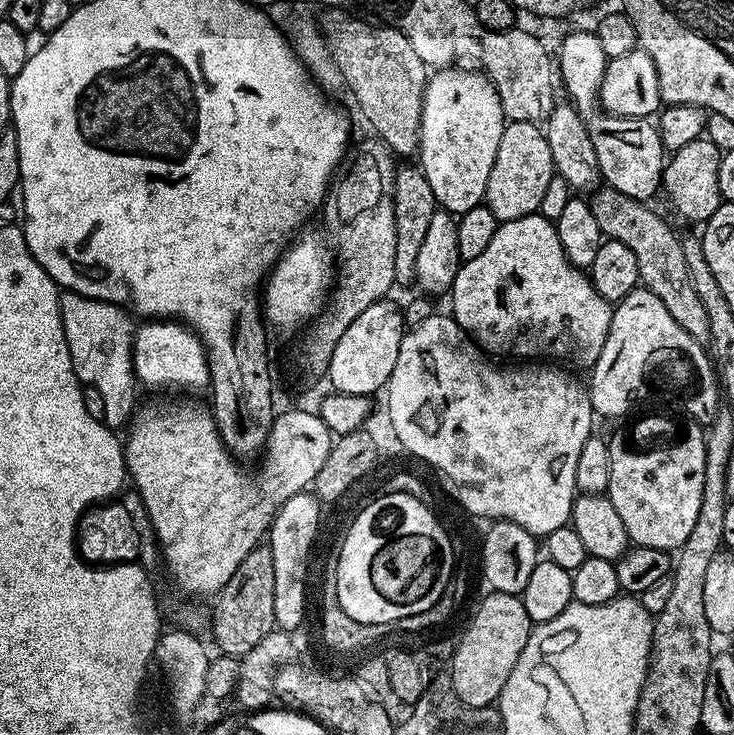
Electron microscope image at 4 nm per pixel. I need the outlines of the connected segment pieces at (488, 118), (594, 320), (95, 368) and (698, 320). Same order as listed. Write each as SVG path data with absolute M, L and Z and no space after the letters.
M451 67L429 75L422 98L418 167L443 211L463 214L481 207L505 123L498 90L483 72Z
M539 214L503 221L482 254L461 263L450 289L451 296L452 319L493 357L547 358L552 362L573 364L568 365L573 369L588 370L598 362L598 354L602 354L602 346L606 346L612 321L613 305L603 300L598 290L594 290L591 279L566 258L555 223Z
M67 290L60 294L60 317L66 342L70 346L70 358L74 362L76 377L81 385L89 389L92 387L100 395L105 426L113 430L120 430L120 427L123 429L138 407L138 381L136 368L132 364L133 317L118 304L95 300Z
M599 187L590 200L591 213L597 219L601 235L605 239L622 242L632 250L638 258L638 270L643 287L654 295L670 310L670 316L699 345L709 347L711 342L710 322L706 308L700 300L689 274L688 265L681 246L681 237L654 210L640 200L622 194L613 188Z

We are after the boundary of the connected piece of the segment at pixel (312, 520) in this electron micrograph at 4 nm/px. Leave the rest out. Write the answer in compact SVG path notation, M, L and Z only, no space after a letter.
M311 491L294 494L272 519L272 527L266 533L266 544L273 551L274 558L274 618L275 627L293 630L304 620L304 603L308 600L308 588L304 583L310 580L308 556L316 541L316 531L320 525L322 504Z

